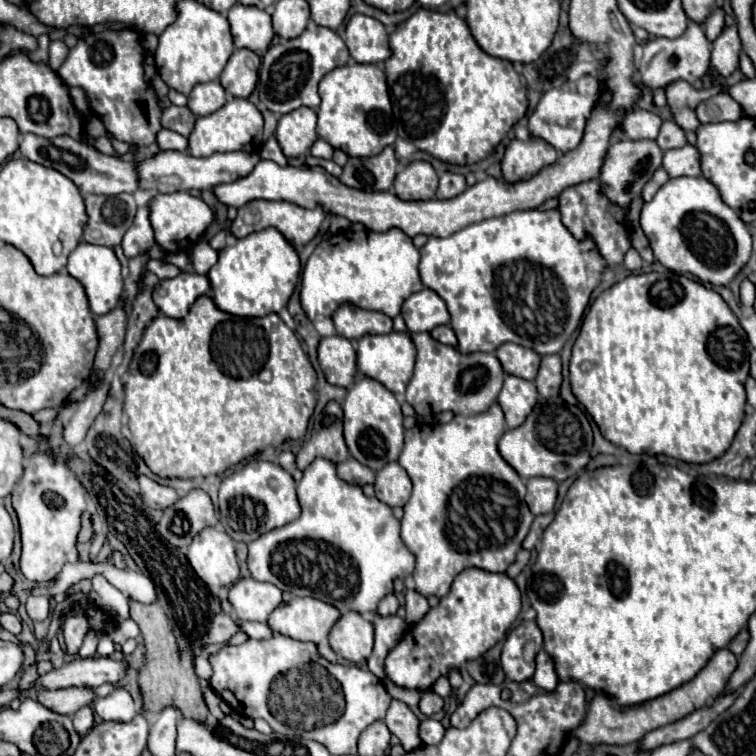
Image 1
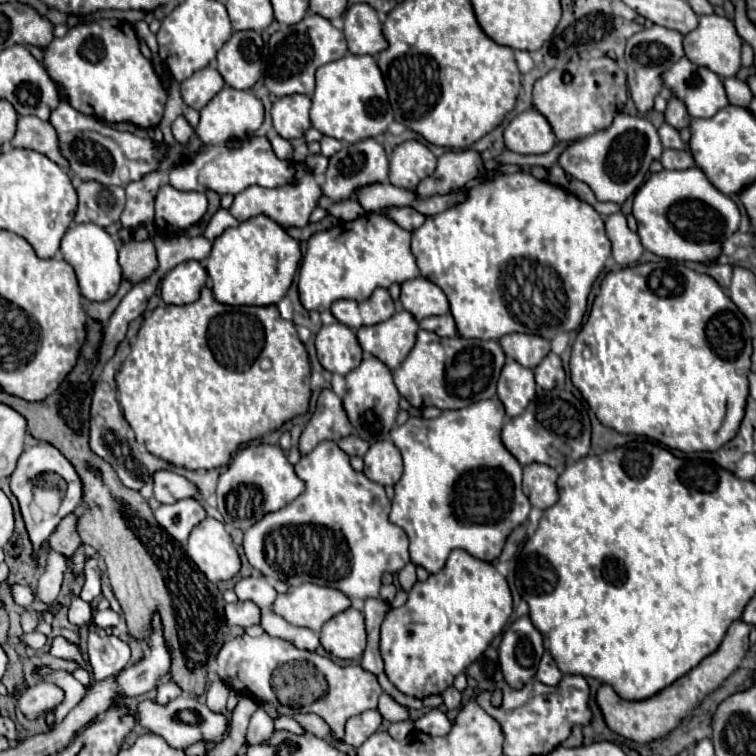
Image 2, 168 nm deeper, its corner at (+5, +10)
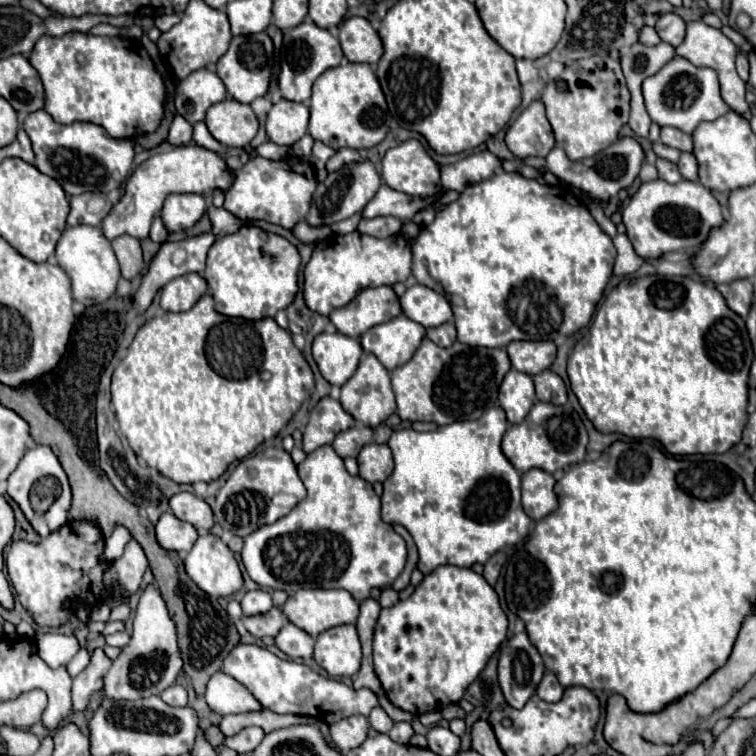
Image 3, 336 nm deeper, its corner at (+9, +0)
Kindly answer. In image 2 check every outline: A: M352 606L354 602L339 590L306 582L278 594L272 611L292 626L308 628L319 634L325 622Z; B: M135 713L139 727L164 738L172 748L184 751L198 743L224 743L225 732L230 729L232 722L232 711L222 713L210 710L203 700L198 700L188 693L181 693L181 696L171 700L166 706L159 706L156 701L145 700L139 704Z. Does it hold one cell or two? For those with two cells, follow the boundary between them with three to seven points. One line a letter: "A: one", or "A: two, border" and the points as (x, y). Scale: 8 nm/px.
A: one
B: one

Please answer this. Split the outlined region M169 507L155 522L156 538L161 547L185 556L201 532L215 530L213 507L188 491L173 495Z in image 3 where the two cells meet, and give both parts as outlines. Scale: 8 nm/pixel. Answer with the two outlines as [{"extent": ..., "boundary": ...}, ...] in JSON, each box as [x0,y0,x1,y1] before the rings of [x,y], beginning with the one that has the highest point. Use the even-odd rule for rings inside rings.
[{"extent":[169,491,215,533],"boundary":[[[188,491],[179,492],[169,499],[169,507],[172,514],[195,526],[198,532],[210,533],[215,530],[213,507],[197,495]]]},{"extent":[155,511,201,556],"boundary":[[[167,511],[155,522],[156,538],[161,547],[185,556],[193,548],[201,532],[189,524],[179,520],[172,511]]]}]

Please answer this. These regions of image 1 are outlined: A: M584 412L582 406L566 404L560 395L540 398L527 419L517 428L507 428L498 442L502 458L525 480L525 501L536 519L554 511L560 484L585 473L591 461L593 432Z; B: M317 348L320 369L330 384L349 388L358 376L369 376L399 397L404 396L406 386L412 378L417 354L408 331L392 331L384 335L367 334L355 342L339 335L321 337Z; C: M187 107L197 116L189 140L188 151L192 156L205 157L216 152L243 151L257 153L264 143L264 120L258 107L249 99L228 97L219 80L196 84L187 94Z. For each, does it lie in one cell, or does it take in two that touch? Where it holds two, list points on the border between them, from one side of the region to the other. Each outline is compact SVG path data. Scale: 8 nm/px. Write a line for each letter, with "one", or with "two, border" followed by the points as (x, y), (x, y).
A: two, border (525, 481), (530, 477), (544, 476), (551, 477), (559, 484)
B: two, border (354, 342), (356, 367), (360, 375)
C: two, border (228, 97), (219, 108), (206, 115), (197, 117)

